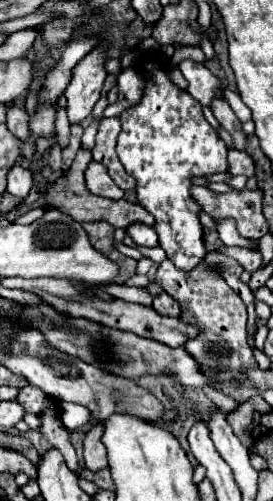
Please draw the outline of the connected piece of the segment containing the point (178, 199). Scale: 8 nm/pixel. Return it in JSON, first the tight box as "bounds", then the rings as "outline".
{"bounds":[117,50,227,270],"outline":[[[149,50],[143,52],[133,66],[145,80],[143,96],[137,104],[131,108],[123,110],[119,114],[121,120],[121,134],[117,138],[117,154],[121,164],[125,166],[127,174],[135,178],[135,194],[137,202],[157,220],[157,236],[159,236],[159,246],[167,252],[167,258],[181,270],[191,270],[195,268],[201,258],[207,254],[205,250],[205,238],[203,238],[203,226],[199,222],[199,214],[203,208],[193,200],[191,196],[191,186],[193,178],[201,176],[211,176],[215,172],[227,172],[227,146],[219,138],[219,134],[209,126],[209,122],[203,116],[201,104],[189,96],[187,90],[177,88],[171,78],[169,78],[169,60],[159,52],[159,50]]]}

